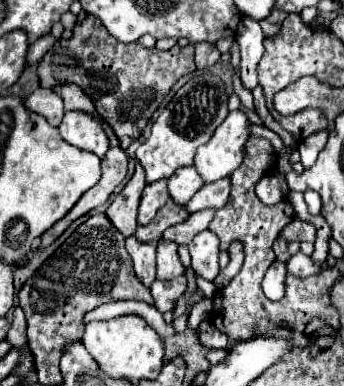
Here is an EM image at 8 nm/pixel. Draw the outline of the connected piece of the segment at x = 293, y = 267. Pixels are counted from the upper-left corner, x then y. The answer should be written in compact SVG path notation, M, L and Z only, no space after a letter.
M298 252L296 256L292 256L286 264L288 264L288 272L294 274L294 276L298 276L298 278L312 276L312 274L316 274L320 270L320 266L316 266L312 262L312 258L306 256L306 254L302 254L302 252Z

